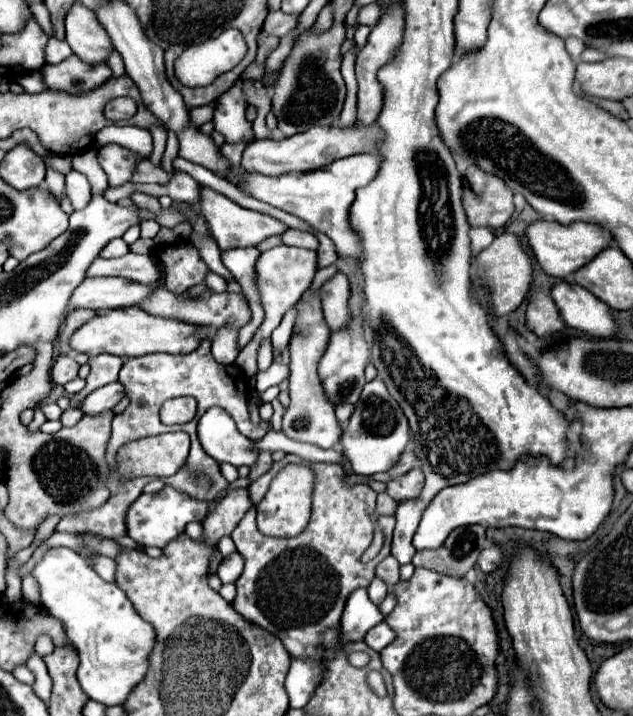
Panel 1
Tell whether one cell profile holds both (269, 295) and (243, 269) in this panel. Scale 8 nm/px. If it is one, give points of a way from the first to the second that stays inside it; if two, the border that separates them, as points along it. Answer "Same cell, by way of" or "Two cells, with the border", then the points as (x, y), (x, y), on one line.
Two cells, with the border (255, 332), (264, 322), (265, 317), (265, 312), (263, 312), (263, 307), (259, 300), (259, 293), (255, 286), (254, 267), (261, 253)

